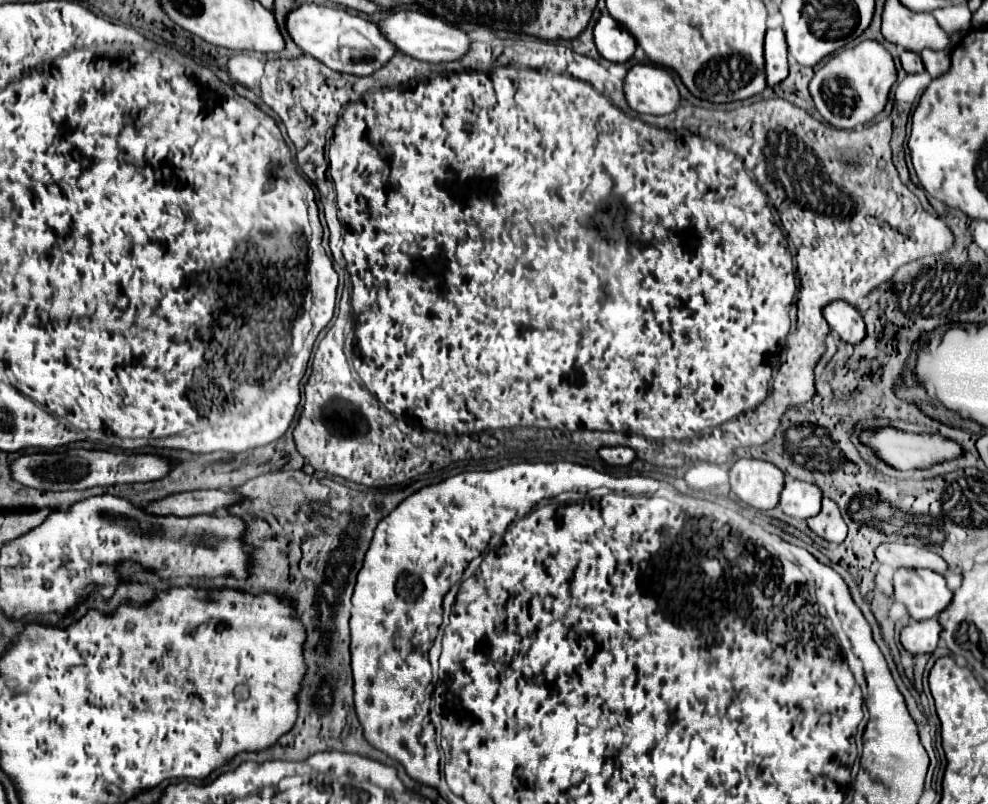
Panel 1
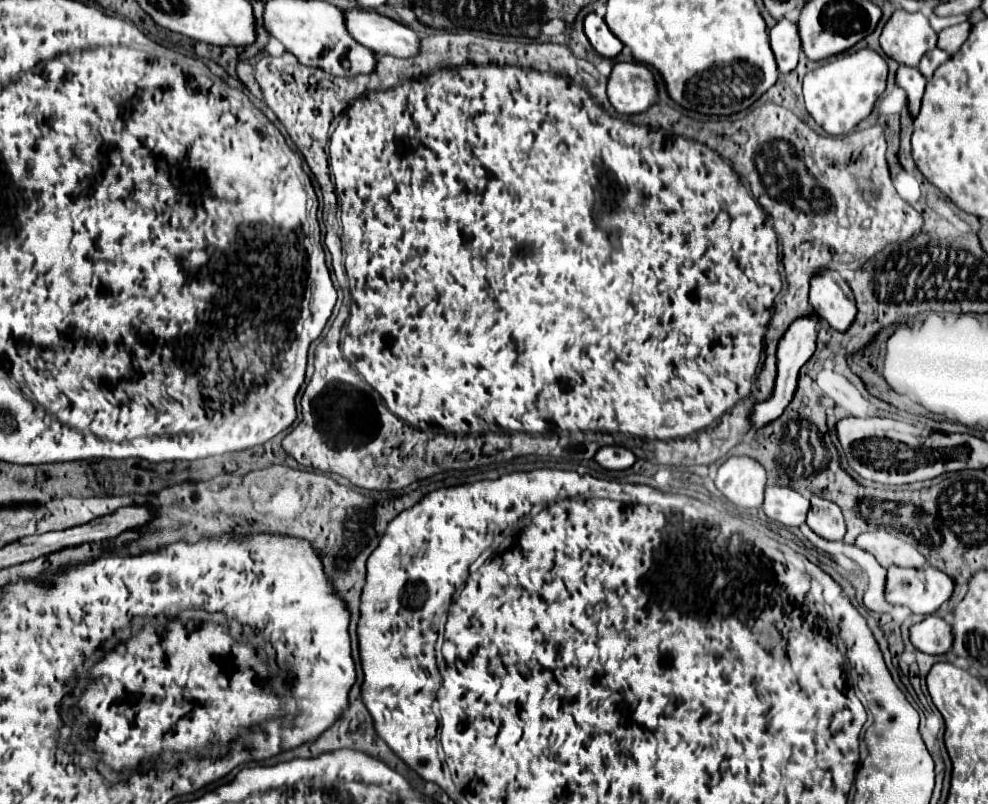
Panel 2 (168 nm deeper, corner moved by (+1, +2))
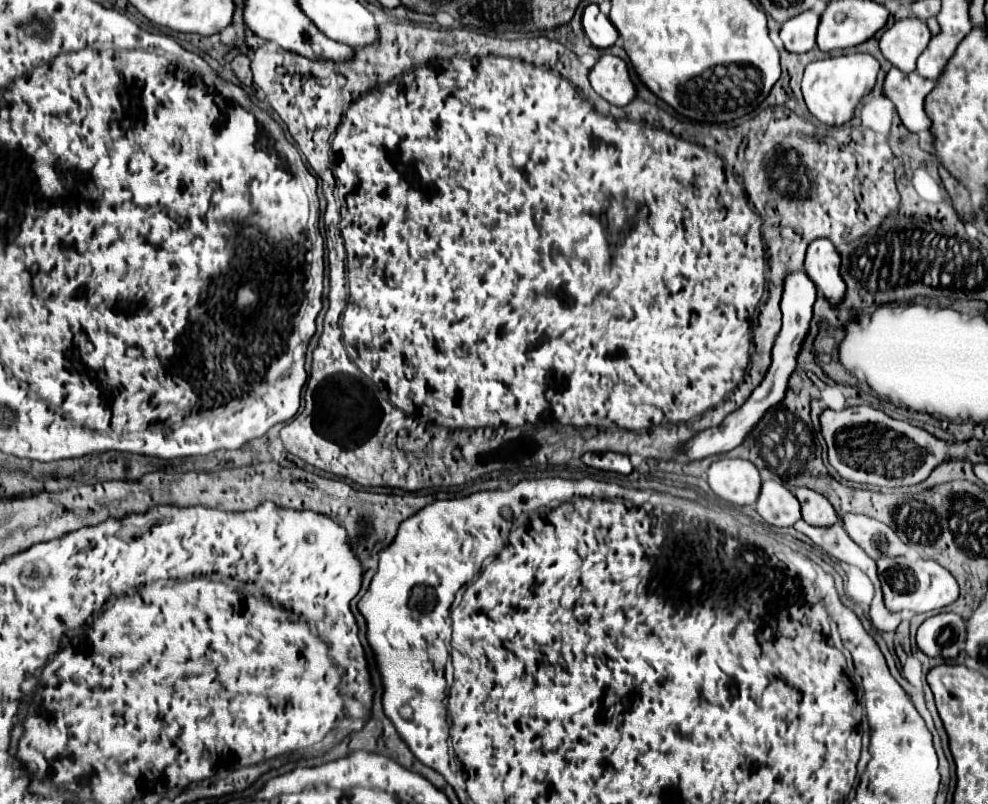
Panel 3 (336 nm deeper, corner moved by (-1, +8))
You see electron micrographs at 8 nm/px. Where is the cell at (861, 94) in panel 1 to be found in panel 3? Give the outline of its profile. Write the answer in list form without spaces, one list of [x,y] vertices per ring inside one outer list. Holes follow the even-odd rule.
[[[844,54],[810,62],[804,70],[802,94],[808,110],[826,126],[842,126],[852,118],[860,98],[866,96],[874,84],[880,64],[870,54]]]

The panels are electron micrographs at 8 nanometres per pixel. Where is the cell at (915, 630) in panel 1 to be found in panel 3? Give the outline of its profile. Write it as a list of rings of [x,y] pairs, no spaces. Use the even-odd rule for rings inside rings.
[[[954,612],[938,614],[924,620],[916,634],[918,648],[930,658],[934,656],[942,656],[946,660],[956,658],[964,650],[964,640],[966,640],[964,620]]]

